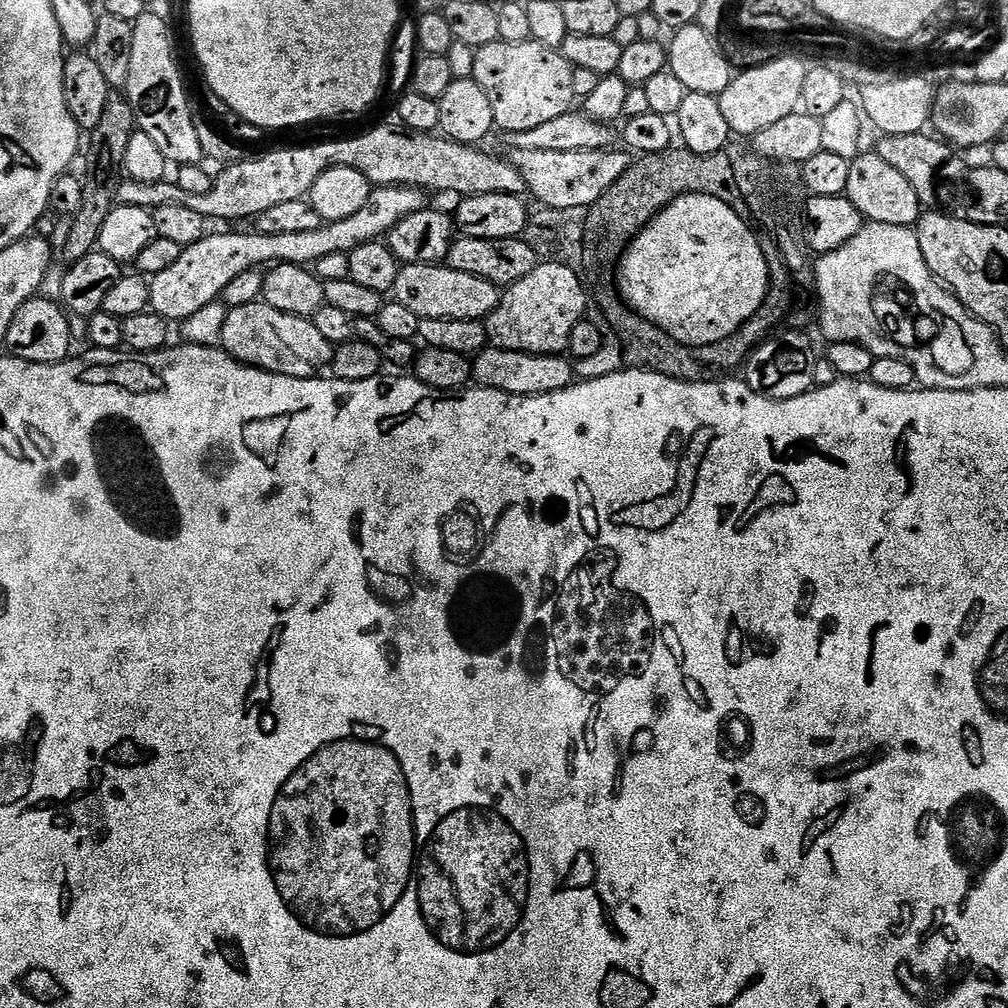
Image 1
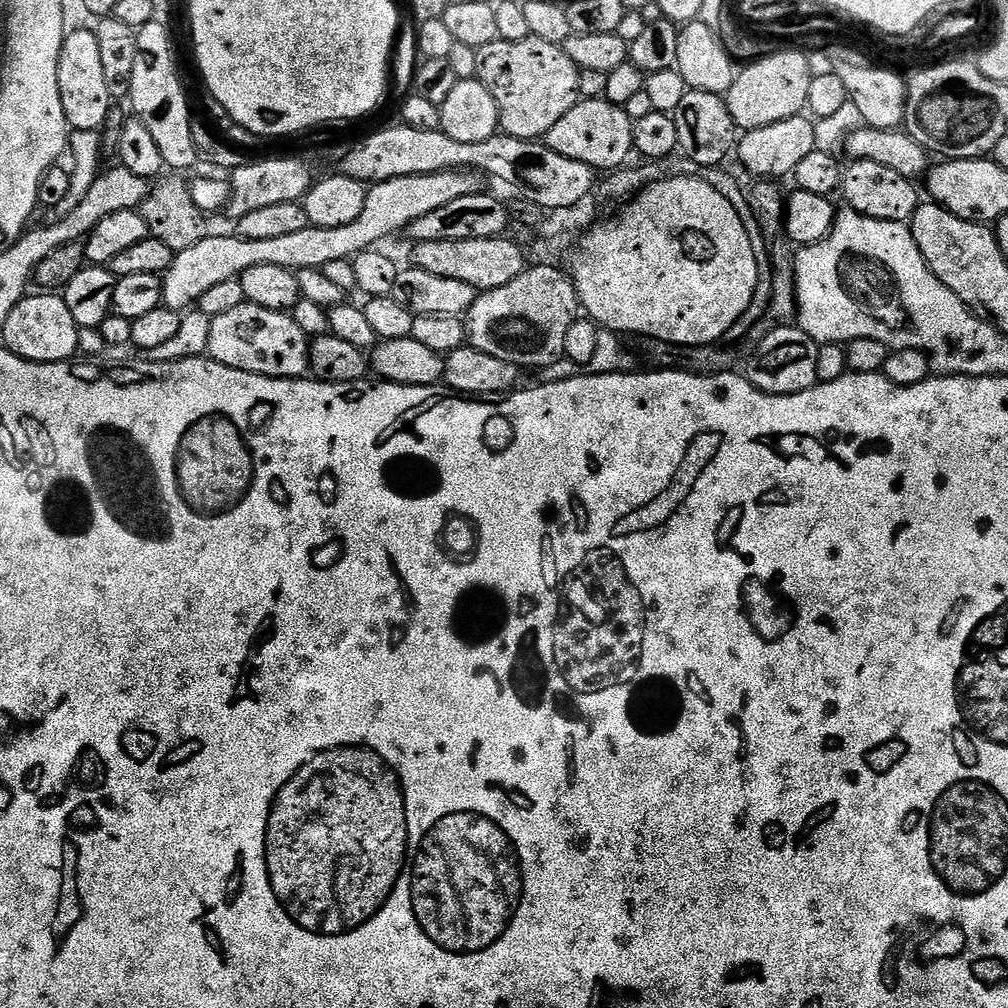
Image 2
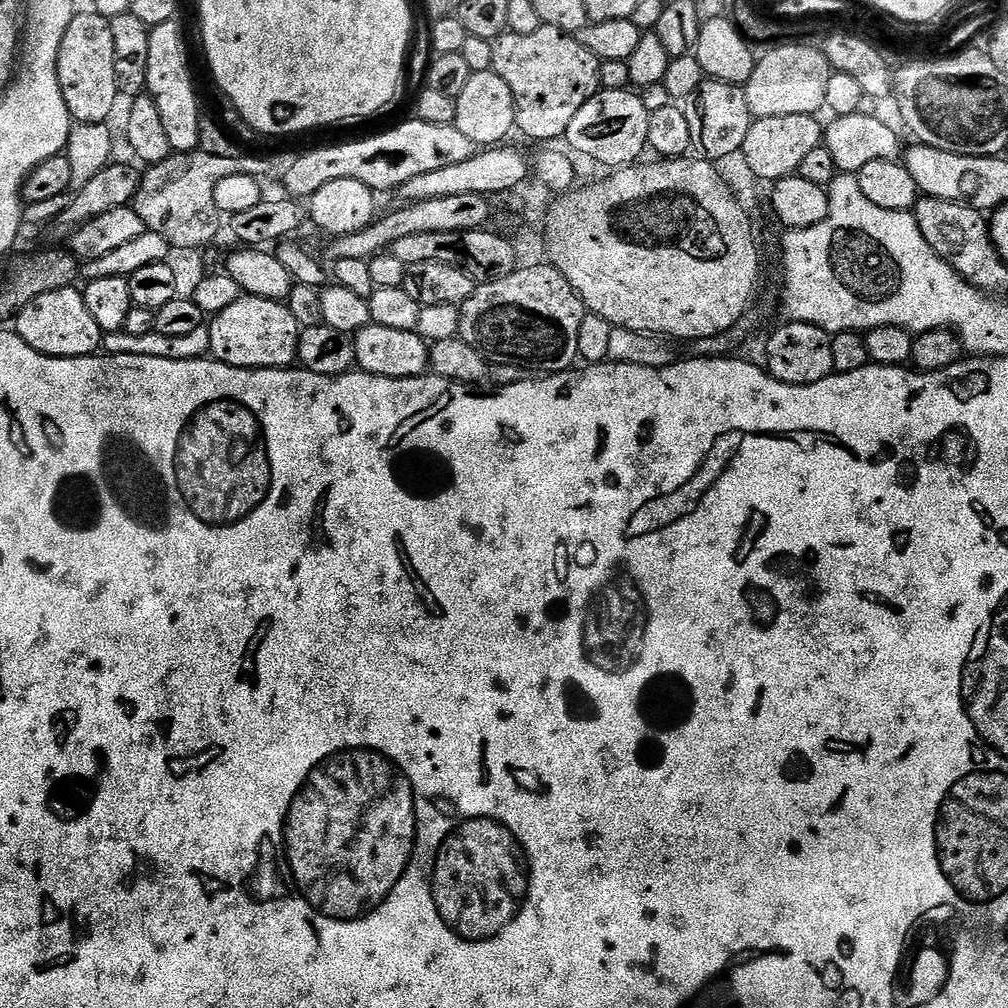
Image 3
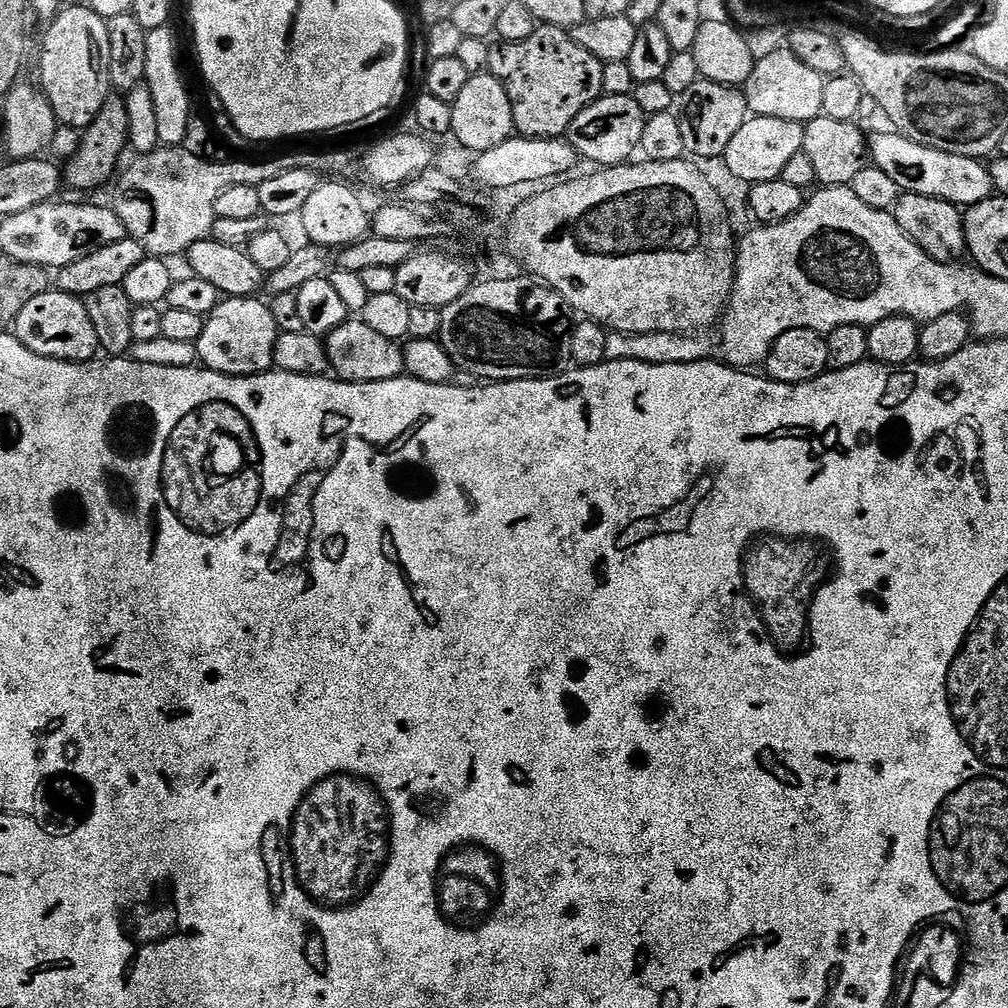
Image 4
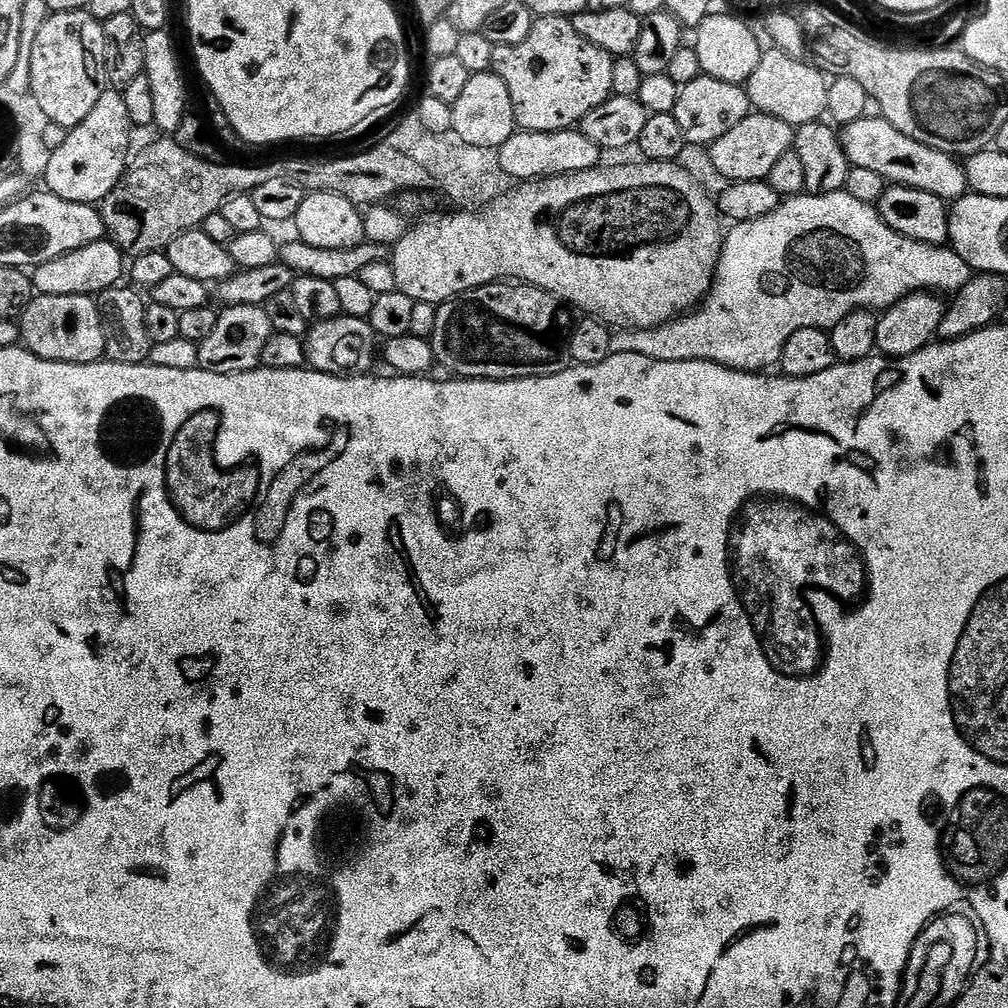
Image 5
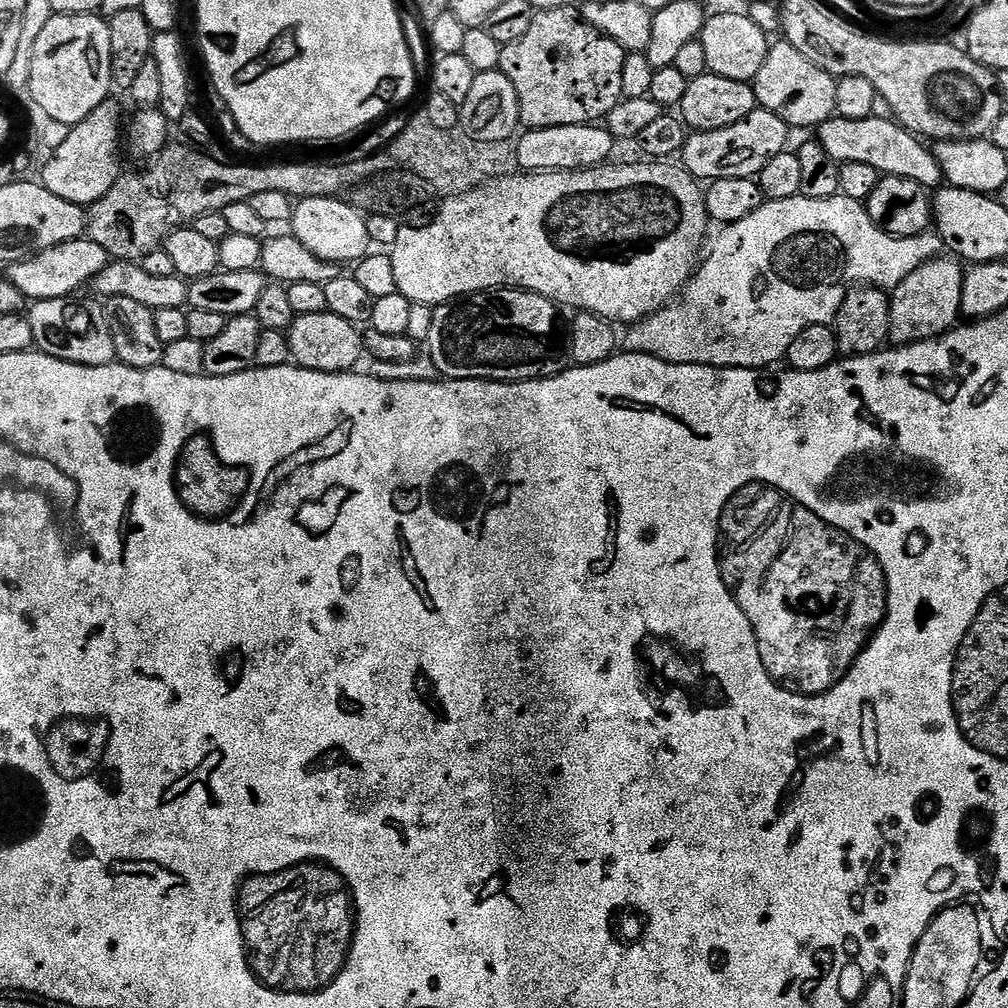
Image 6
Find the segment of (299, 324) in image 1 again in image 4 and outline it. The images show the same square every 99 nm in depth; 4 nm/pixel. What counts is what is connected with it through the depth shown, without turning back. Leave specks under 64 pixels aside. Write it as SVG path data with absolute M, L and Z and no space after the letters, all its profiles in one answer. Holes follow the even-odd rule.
M233 296L221 299L216 309L204 321L204 330L196 339L196 359L209 372L221 372L227 376L257 376L273 371L274 346L280 337L280 327L274 322L274 314L267 303L260 298Z

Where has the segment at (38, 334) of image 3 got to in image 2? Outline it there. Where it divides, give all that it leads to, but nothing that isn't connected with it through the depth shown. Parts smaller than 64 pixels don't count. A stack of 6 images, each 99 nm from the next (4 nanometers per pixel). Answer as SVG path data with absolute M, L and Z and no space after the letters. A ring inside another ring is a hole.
M60 294L32 295L25 295L18 306L10 310L10 318L6 318L6 326L2 329L3 347L24 360L33 360L39 364L72 360L79 353L80 327L74 322L74 314L70 314L70 306L66 306Z

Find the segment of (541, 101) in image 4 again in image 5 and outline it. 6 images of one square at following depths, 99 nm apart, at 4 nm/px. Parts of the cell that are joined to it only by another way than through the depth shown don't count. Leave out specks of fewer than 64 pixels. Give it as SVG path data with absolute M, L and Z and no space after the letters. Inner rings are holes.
M542 16L533 23L530 38L514 46L496 46L492 71L510 90L517 129L526 132L567 132L590 110L612 96L614 57L590 46L563 16Z

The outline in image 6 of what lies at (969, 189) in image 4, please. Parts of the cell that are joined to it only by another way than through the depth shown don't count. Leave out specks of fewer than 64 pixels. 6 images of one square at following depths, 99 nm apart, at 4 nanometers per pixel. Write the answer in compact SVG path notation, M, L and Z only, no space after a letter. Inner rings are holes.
M880 114L870 118L851 120L833 115L832 119L822 122L818 129L820 149L840 164L863 162L865 166L874 166L885 176L901 176L918 182L923 188L935 190L941 187L944 172L936 162L935 153L911 132L900 127L895 119L883 120ZM928 147L928 149L926 148Z

